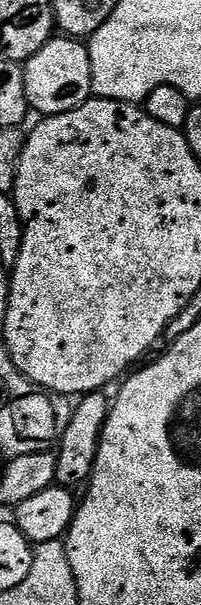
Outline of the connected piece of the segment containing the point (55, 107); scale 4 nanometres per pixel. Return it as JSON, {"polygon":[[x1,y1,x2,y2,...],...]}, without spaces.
{"polygon":[[67,36,53,37,35,56,23,63,28,105,37,115,51,116,78,108,92,93,92,73,88,47,83,41]]}

